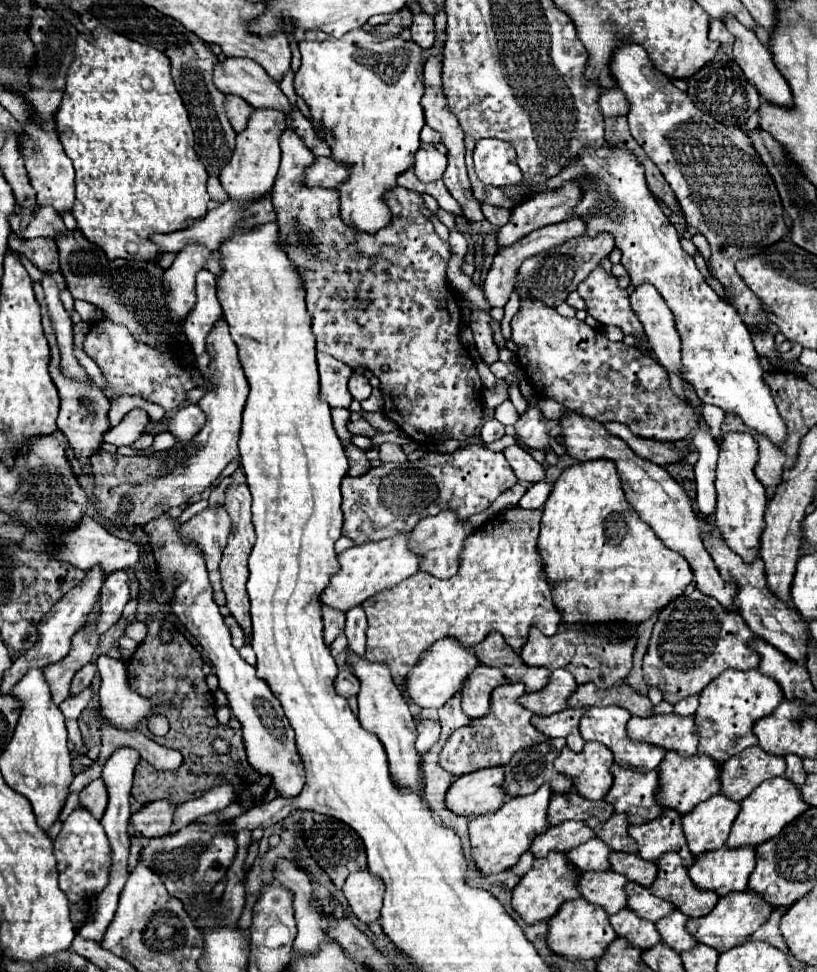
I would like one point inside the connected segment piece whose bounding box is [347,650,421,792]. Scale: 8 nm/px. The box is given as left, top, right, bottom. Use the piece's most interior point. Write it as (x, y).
(382, 710)

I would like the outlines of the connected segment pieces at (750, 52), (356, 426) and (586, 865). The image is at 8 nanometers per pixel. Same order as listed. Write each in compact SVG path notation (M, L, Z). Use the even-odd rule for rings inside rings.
M727 16L725 18L725 26L727 30L735 36L735 46L733 46L733 58L735 62L741 66L743 74L747 76L747 82L751 82L751 86L755 86L755 90L759 92L759 96L769 102L769 104L779 104L783 108L793 108L793 94L789 90L789 84L787 80L781 76L781 72L777 70L773 58L771 58L771 52L757 40L755 32L747 30L741 22L737 22L735 18Z
M351 414L349 422L347 422L347 428L349 428L351 434L363 434L363 436L369 436L369 438L373 438L375 434L379 434L379 430L373 428L367 420L359 418L359 414Z
M599 838L595 840L589 840L573 850L567 852L569 860L581 870L581 872L587 872L587 870L611 870L611 862L609 862L609 854L611 854L611 848L603 842L599 842Z

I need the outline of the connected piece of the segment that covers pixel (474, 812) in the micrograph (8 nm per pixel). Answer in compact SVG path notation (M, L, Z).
M503 766L483 768L459 776L451 784L445 804L451 812L461 816L479 816L495 812L507 800L507 794L503 790L503 778L505 778Z

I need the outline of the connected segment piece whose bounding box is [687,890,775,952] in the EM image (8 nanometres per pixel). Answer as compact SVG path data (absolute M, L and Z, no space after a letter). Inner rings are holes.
M745 890L745 892L731 892L723 898L719 898L717 906L703 918L689 918L687 922L687 930L695 936L695 940L699 940L701 944L707 946L715 946L717 952L729 950L735 944L741 944L743 940L747 940L759 926L763 926L763 922L767 922L767 918L771 916L771 912L775 910L773 904L769 904L763 896Z

